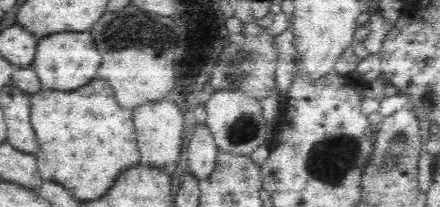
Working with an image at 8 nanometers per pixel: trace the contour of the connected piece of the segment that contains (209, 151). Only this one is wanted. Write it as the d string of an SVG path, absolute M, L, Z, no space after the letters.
M206 123L195 125L191 130L191 139L187 146L187 163L184 164L185 172L201 182L215 170L216 158L219 153L217 143L211 136L211 131Z

